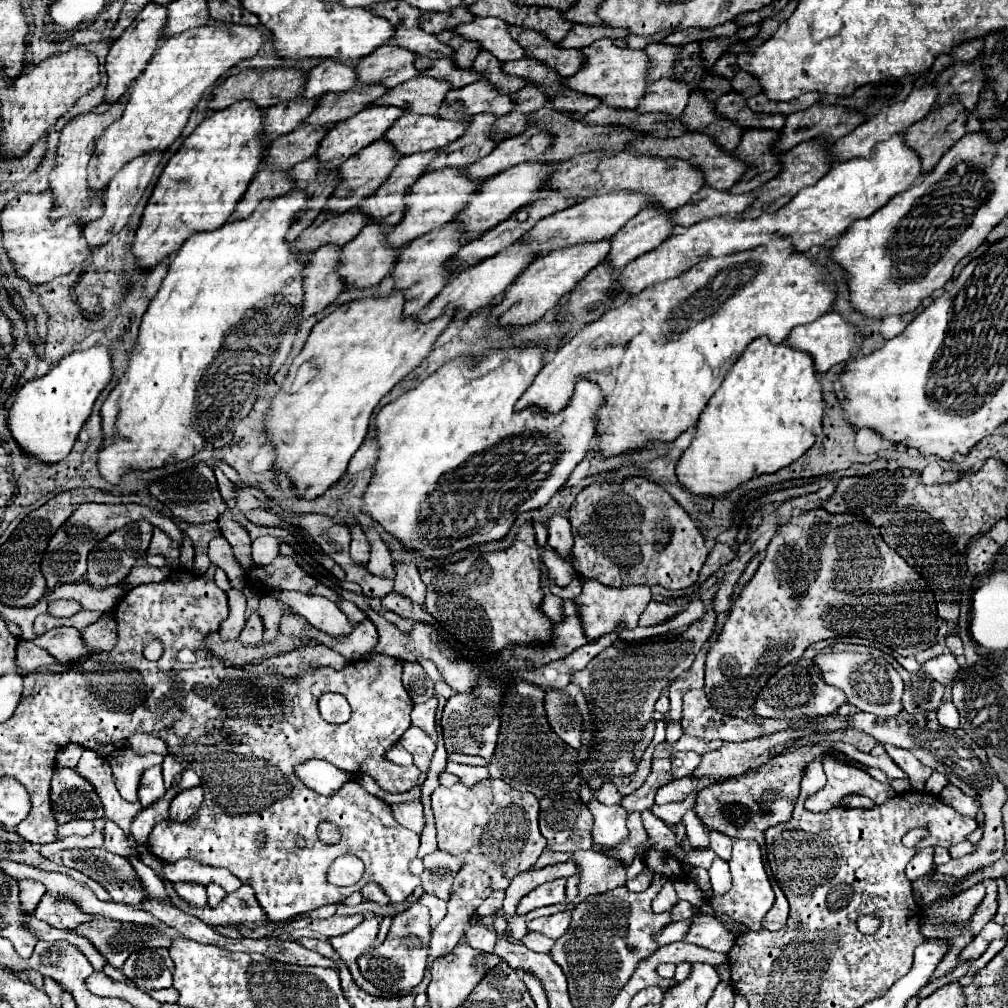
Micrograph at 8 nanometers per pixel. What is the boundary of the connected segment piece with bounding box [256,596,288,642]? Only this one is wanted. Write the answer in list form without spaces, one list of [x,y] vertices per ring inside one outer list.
[[[262,596],[260,600],[260,606],[258,606],[258,616],[262,618],[262,624],[264,624],[264,640],[266,642],[274,642],[276,636],[278,636],[278,624],[280,624],[280,618],[284,614],[288,606],[282,604],[280,600],[272,598],[272,596]]]

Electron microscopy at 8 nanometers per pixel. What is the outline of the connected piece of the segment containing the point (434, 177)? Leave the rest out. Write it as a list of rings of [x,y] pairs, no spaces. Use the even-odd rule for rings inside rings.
[[[446,168],[424,174],[424,178],[420,178],[420,182],[412,186],[412,194],[408,196],[408,202],[404,202],[404,218],[396,226],[396,230],[388,234],[388,242],[392,242],[392,246],[406,246],[414,238],[420,238],[420,234],[428,234],[428,230],[436,230],[444,222],[450,222],[464,208],[464,204],[470,200],[478,186],[480,182],[470,182],[466,174],[458,168]]]

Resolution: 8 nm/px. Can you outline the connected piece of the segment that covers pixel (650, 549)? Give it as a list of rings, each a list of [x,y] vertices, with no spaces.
[[[632,478],[624,484],[592,484],[584,488],[574,504],[570,506],[568,520],[572,524],[574,534],[574,568],[582,578],[598,580],[610,588],[626,588],[634,584],[642,586],[664,586],[668,590],[688,588],[696,582],[706,558],[708,550],[704,546],[704,536],[692,522],[692,518],[672,500],[672,506],[662,502],[672,500],[672,496],[658,484],[652,484],[644,478]]]

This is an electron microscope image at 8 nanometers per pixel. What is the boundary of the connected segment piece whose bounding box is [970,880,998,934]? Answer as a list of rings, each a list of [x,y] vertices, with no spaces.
[[[990,880],[986,882],[986,896],[970,920],[972,934],[978,934],[994,918],[996,910],[998,910],[998,886],[996,886],[996,880]]]

